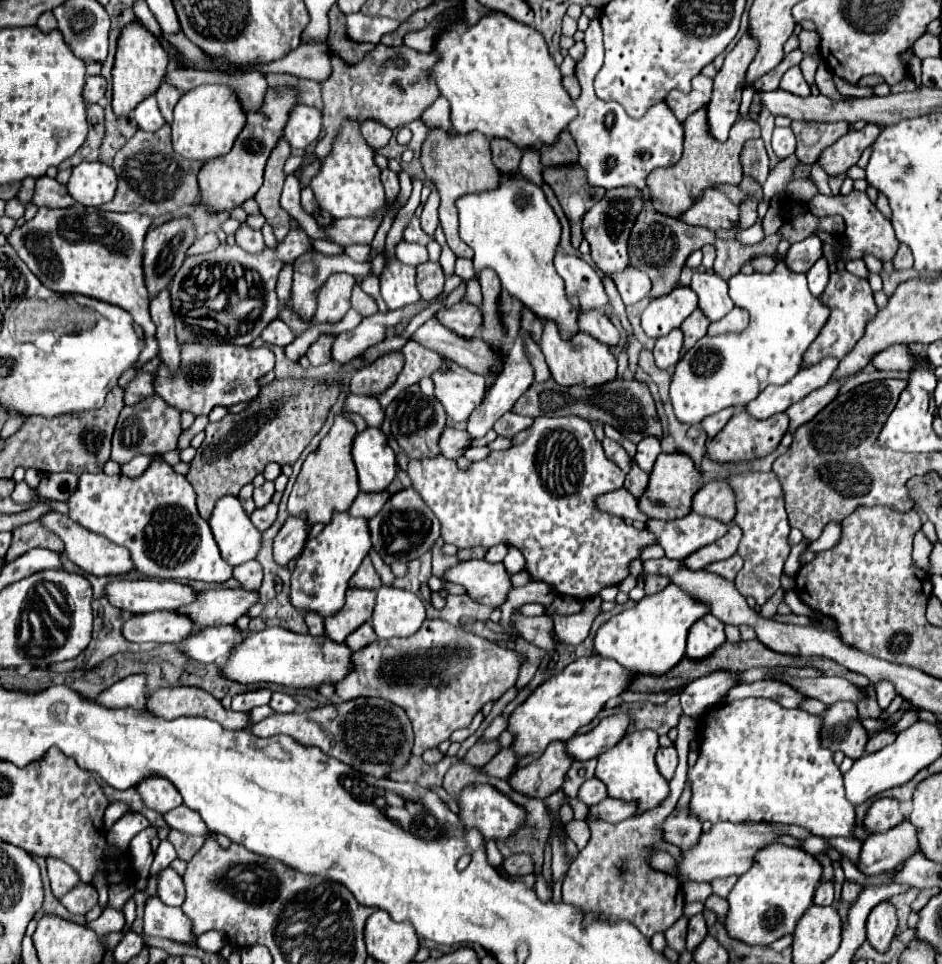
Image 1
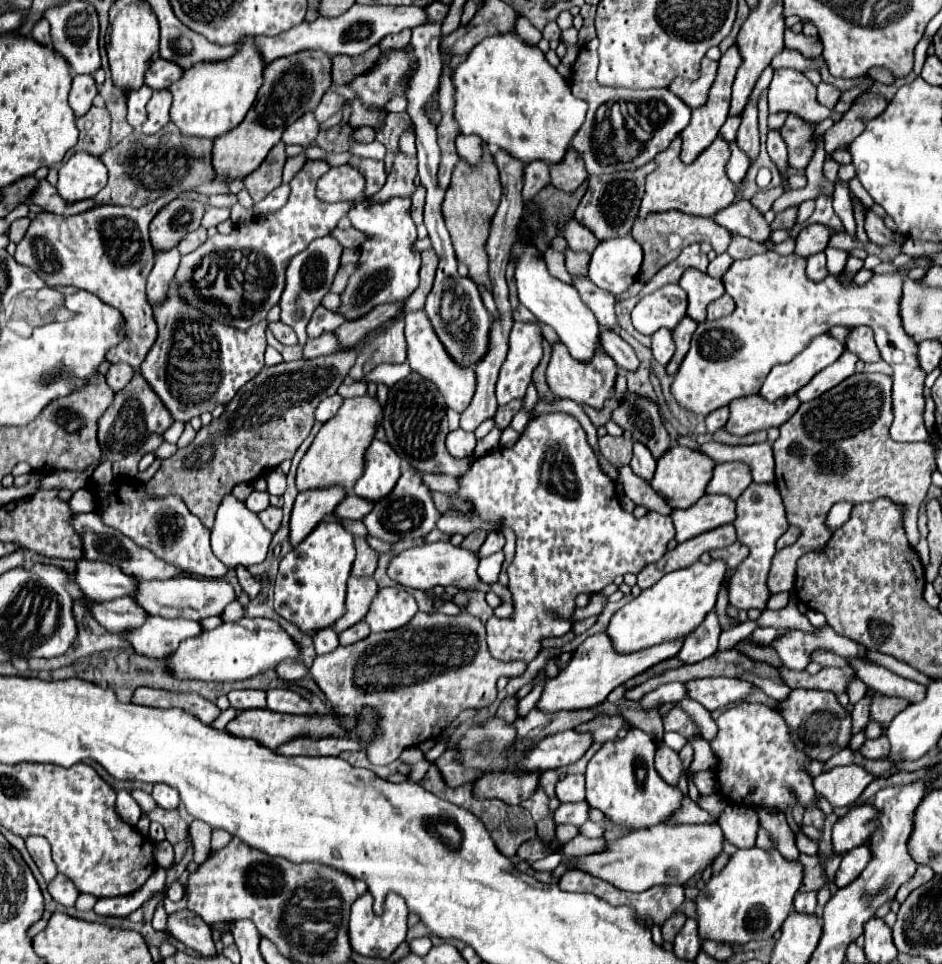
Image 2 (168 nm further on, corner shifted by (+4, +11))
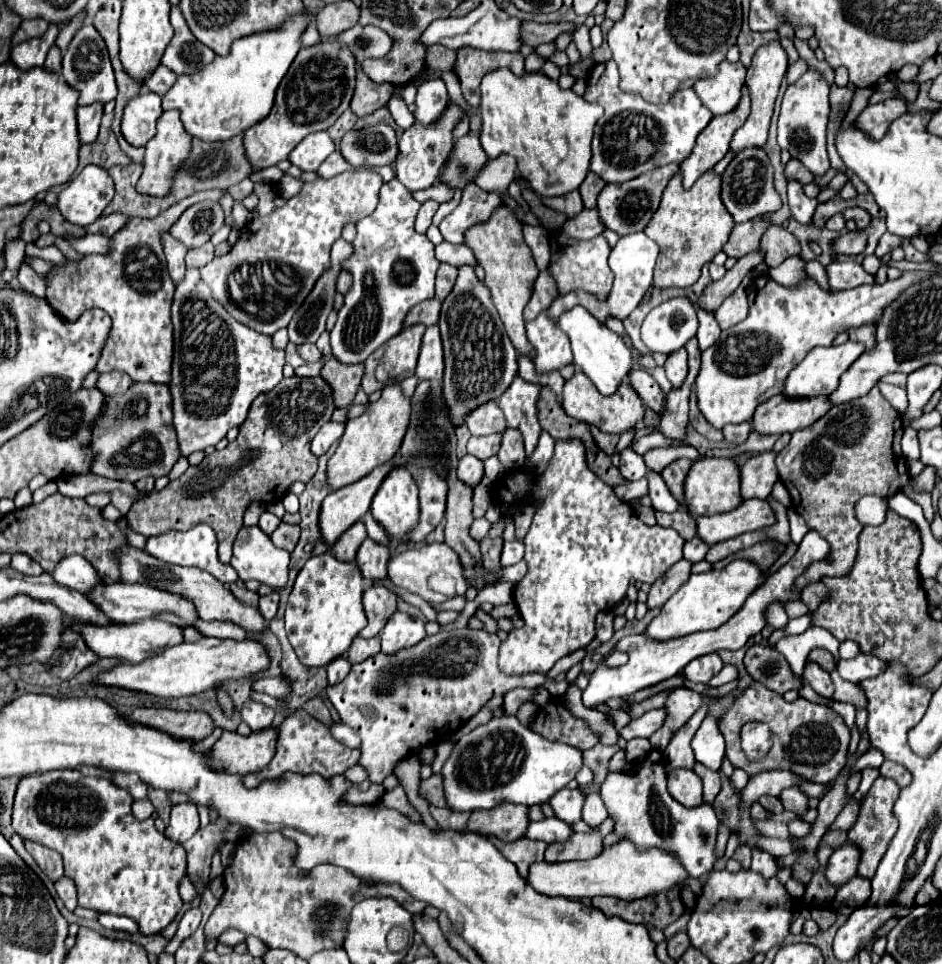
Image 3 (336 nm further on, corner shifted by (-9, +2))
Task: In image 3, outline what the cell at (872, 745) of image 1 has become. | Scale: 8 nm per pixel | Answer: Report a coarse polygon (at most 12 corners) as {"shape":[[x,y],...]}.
{"shape":[[885,761],[883,777],[895,779],[901,789],[913,781],[903,765]]}

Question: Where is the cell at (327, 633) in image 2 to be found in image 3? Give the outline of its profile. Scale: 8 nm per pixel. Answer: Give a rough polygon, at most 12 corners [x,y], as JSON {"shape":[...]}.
{"shape":[[345,657],[327,665],[327,683],[347,677],[351,663]]}

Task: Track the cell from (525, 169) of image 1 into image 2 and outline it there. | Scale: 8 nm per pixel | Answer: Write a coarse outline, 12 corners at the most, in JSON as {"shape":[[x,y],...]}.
{"shape":[[532,160],[524,166],[524,206],[550,184],[548,164]]}

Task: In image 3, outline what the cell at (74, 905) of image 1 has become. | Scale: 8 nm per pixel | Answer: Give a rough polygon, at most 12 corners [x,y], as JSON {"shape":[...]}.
{"shape":[[69,877],[55,883],[57,895],[65,907],[73,911],[77,907],[77,891]]}

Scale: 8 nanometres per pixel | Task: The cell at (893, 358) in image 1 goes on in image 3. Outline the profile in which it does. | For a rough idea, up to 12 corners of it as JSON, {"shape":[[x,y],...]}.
{"shape":[[875,325],[847,329],[849,339],[875,345]]}

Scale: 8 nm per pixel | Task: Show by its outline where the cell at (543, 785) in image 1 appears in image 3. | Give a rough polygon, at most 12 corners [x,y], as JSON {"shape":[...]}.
{"shape":[[525,805],[473,811],[463,833],[517,841],[529,825]]}

